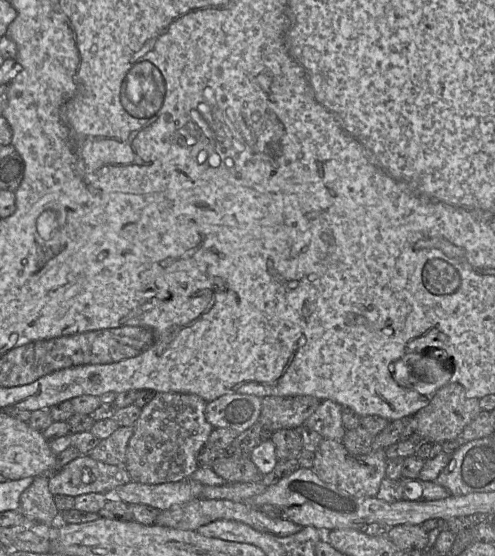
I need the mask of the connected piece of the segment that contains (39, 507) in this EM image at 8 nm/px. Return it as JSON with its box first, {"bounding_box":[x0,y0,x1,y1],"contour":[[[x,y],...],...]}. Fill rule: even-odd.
{"bounding_box":[19,475,59,526],"contour":[[[50,475],[33,477],[33,483],[20,496],[19,511],[31,520],[53,526],[58,523],[59,511],[54,495],[49,491]]]}

